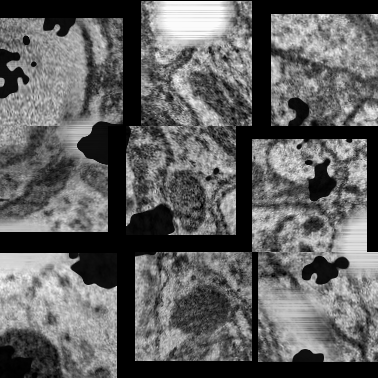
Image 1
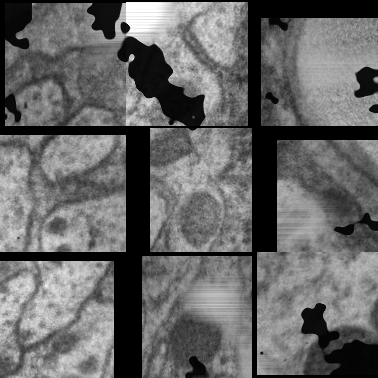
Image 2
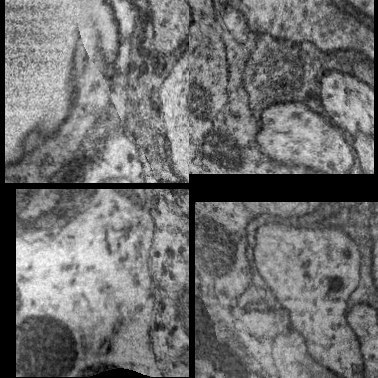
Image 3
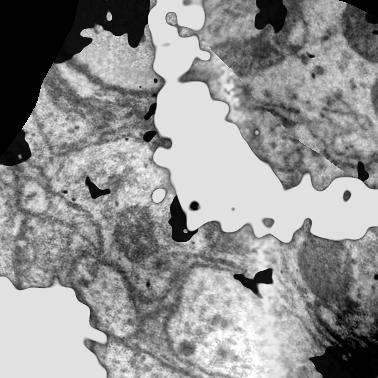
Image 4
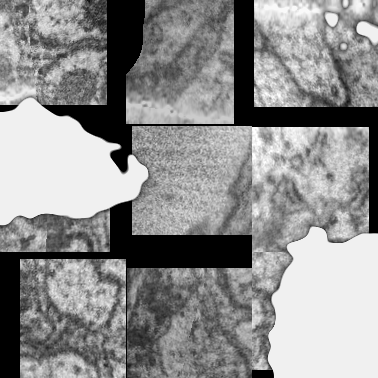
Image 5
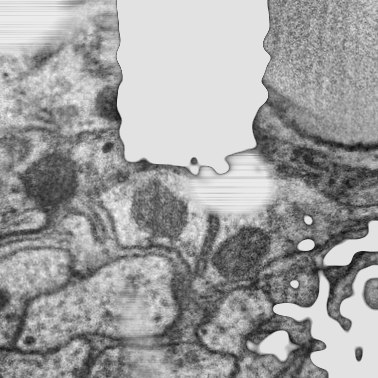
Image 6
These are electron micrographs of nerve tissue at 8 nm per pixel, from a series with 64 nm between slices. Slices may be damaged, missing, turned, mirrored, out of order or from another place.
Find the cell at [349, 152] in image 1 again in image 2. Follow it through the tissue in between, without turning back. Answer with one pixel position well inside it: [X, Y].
[38, 110]

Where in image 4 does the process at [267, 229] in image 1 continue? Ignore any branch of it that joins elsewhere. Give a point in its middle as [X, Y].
[218, 328]

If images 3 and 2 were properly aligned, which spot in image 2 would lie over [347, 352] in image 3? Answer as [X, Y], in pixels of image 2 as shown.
[33, 318]

